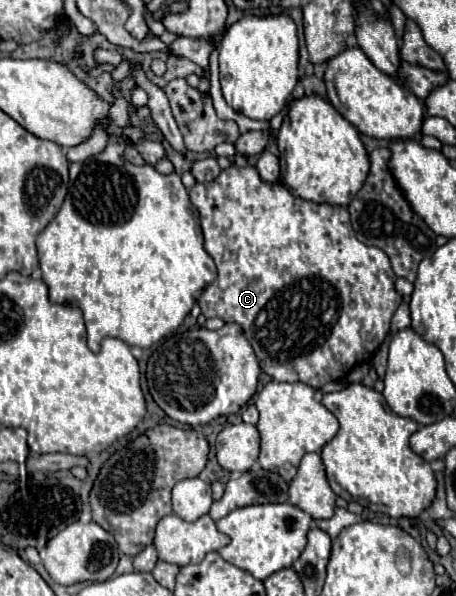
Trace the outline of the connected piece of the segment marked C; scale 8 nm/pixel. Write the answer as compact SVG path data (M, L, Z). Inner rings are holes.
M246 165L246 167L228 167L224 169L214 181L210 183L196 183L190 189L190 201L192 205L198 209L200 213L200 225L204 225L204 249L208 251L208 255L214 259L216 267L218 267L218 281L210 283L204 291L202 297L198 299L200 309L206 317L220 317L226 323L226 315L230 317L230 321L238 323L244 327L244 335L250 341L250 345L256 351L258 363L262 367L264 373L268 373L270 377L274 377L276 381L302 381L314 389L320 389L322 385L330 383L330 381L338 381L344 379L346 373L360 361L368 359L382 343L384 339L390 335L390 323L392 323L392 315L398 309L398 305L402 303L400 293L396 293L394 289L394 281L396 275L390 267L390 261L386 257L386 253L378 247L368 247L364 243L360 243L354 235L354 229L350 225L350 215L348 209L344 207L332 207L332 205L316 205L312 201L304 201L300 197L294 197L286 185L282 183L266 183L262 181L262 177L258 175L256 167Z

